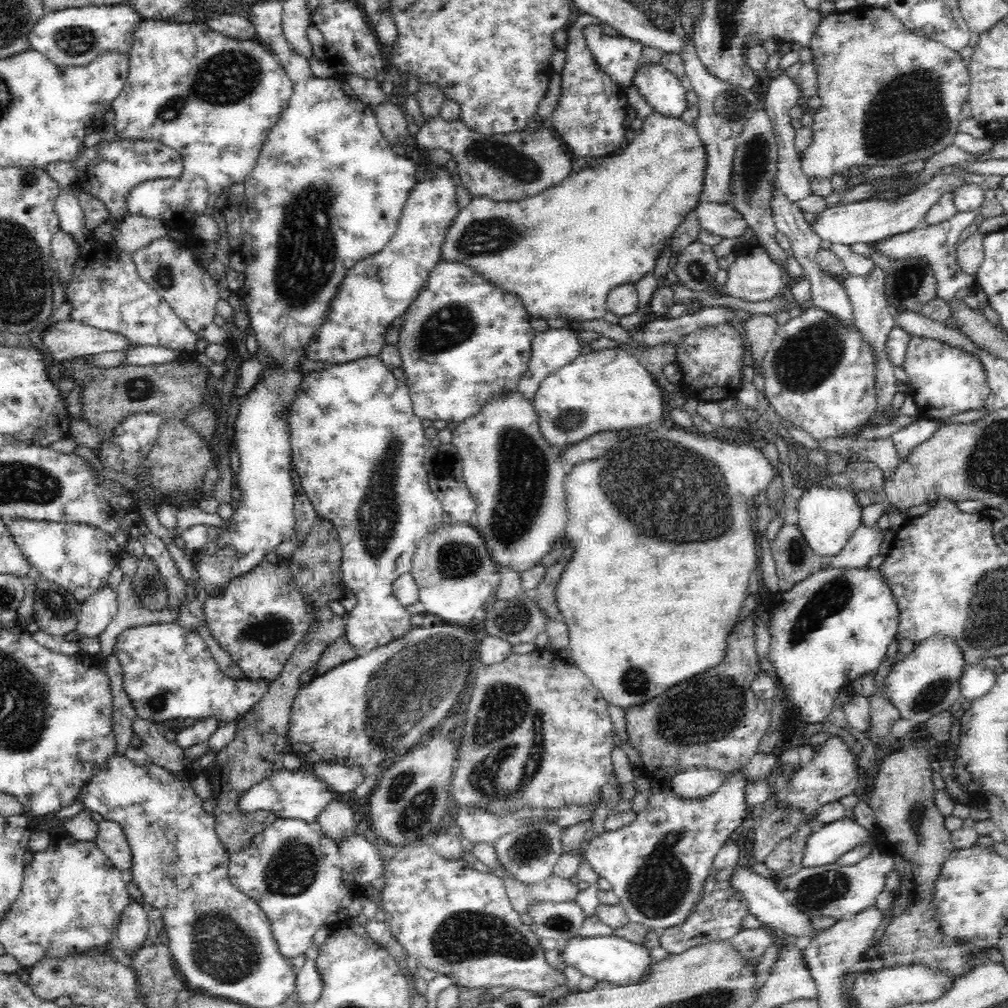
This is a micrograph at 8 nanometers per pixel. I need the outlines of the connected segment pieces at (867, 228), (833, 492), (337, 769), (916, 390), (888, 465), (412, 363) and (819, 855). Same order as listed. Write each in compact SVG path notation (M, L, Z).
M942 174L932 178L922 188L908 193L906 197L894 201L857 201L854 198L852 204L832 205L826 211L820 212L811 227L821 240L832 244L851 246L856 242L864 242L870 245L883 238L914 230L933 204L941 198L942 192L956 191L964 184L964 178L958 174Z
M814 486L806 492L802 492L802 498L798 500L798 528L808 546L821 557L827 559L840 552L850 536L861 525L860 516L862 506L854 500L852 488L820 488Z
M318 761L310 768L310 772L325 782L332 791L340 794L355 791L365 779L362 776L362 768L339 763L329 764Z
M911 336L902 364L909 376L909 392L917 406L917 417L934 421L978 410L991 393L983 361L972 351L938 338Z
M892 437L876 440L823 438L818 442L821 450L837 452L848 460L874 462L879 470L883 470L884 477L889 477L898 466L898 451Z
M445 259L434 265L432 273L429 275L426 286L422 289L416 300L408 307L404 313L404 320L399 330L399 339L396 341L401 356L401 368L406 374L406 384L411 393L411 401L416 416L420 419L430 421L442 420L446 422L459 422L462 424L468 418L475 417L484 410L484 406L492 400L504 398L513 390L517 389L518 383L522 380L523 374L527 373L528 365L531 362L532 345L534 342L535 330L532 330L529 323L530 314L523 306L522 298L518 294L512 294L511 291L504 291L491 280L485 278L481 272L478 272L468 263L462 263L460 259Z
M850 816L815 826L813 833L807 838L801 864L808 868L833 865L840 855L866 837L864 826L854 822Z

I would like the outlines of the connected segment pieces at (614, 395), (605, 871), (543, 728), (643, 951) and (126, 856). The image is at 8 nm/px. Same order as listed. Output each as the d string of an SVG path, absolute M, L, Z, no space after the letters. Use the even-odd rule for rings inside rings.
M618 347L580 353L572 362L550 371L540 383L532 406L536 409L540 432L558 455L600 430L620 430L624 426L646 426L650 422L660 422L664 418L665 396L667 393L660 389L655 377L638 359L630 351Z
M740 770L732 772L732 776L727 776L726 782L724 782L714 794L705 795L704 798L683 798L675 794L675 791L671 789L666 792L662 791L658 794L652 794L648 802L645 803L645 806L637 813L636 818L633 819L632 822L620 827L618 830L612 830L612 832L605 830L602 834L594 837L594 840L590 841L589 848L584 850L584 858L586 862L592 866L596 874L599 874L600 877L604 877L610 882L612 892L618 897L618 905L625 910L630 922L660 931L666 930L671 926L676 926L686 920L686 917L690 914L693 907L700 902L702 888L704 888L704 880L706 880L706 876L708 876L708 872L710 872L710 866L714 866L715 856L719 853L720 848L723 847L722 844L725 844L726 840L728 840L728 836L730 836L730 834L742 824L742 820L744 820L744 814L746 814L744 787L747 782Z
M536 649L530 654L512 654L500 663L484 664L476 674L472 698L466 711L464 734L460 739L460 754L456 760L456 770L451 778L449 794L460 806L479 806L492 814L510 814L522 809L562 808L572 804L596 804L601 801L601 792L604 784L614 778L612 750L619 744L618 737L608 715L608 702L601 697L600 691L592 685L590 678L580 670L575 663L568 663L563 656L557 655L546 649Z
M576 935L569 938L567 945L561 951L560 960L566 963L566 966L572 966L576 970L580 970L584 976L591 976L597 981L608 981L618 986L628 986L642 981L646 974L650 973L654 966L654 959L650 955L650 950L643 943L628 942L627 939L618 938L616 935L598 936L598 937L582 937Z
M102 818L95 843L108 857L109 864L124 874L130 874L132 864L131 845L127 841L126 829L114 819Z

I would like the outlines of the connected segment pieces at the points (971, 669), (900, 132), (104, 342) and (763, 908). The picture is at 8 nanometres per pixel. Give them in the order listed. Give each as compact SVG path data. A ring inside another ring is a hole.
M968 664L964 666L961 675L960 691L962 697L968 701L982 698L996 684L997 675L994 670L987 669L982 665Z
M856 6L854 9L844 13L833 12L822 16L820 24L818 24L816 32L808 44L808 48L812 53L811 62L814 64L815 69L818 70L818 84L820 84L818 95L821 98L821 105L813 114L811 129L814 132L814 140L801 158L804 177L808 177L808 179L831 179L833 175L842 173L845 169L857 171L882 168L883 166L906 165L906 162L918 161L919 159L926 161L934 154L944 150L944 148L953 145L953 139L960 131L958 123L961 121L962 104L968 100L970 88L969 68L966 68L966 64L962 62L958 51L952 50L951 47L946 46L942 42L936 42L935 39L926 38L908 29L887 7L866 6Z
M72 319L60 320L44 328L41 334L55 362L100 352L128 352L130 347L134 347L121 334L86 326Z
M736 864L733 866L732 874L729 876L730 886L741 892L748 901L748 912L752 916L756 916L760 920L761 926L770 926L774 931L783 930L786 934L794 934L794 936L808 936L810 940L814 940L818 934L822 933L822 929L816 929L812 923L812 917L804 914L802 910L798 910L784 899L777 883L772 879L754 873L748 867Z

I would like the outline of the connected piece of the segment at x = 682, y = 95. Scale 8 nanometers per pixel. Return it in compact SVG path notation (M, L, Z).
M660 62L639 66L633 78L633 85L656 113L680 118L682 112L689 107L684 79L672 74Z

